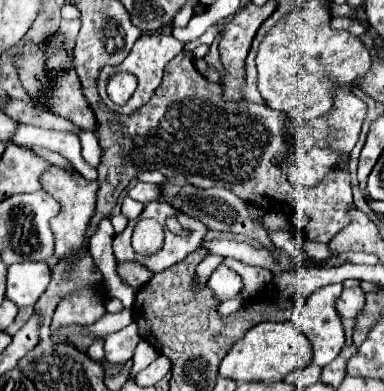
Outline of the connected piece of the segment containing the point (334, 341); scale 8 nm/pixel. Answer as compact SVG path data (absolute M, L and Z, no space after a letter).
M342 285L324 287L312 293L298 313L298 327L308 337L314 349L314 363L318 367L334 361L344 347L344 325L336 311L336 301Z

